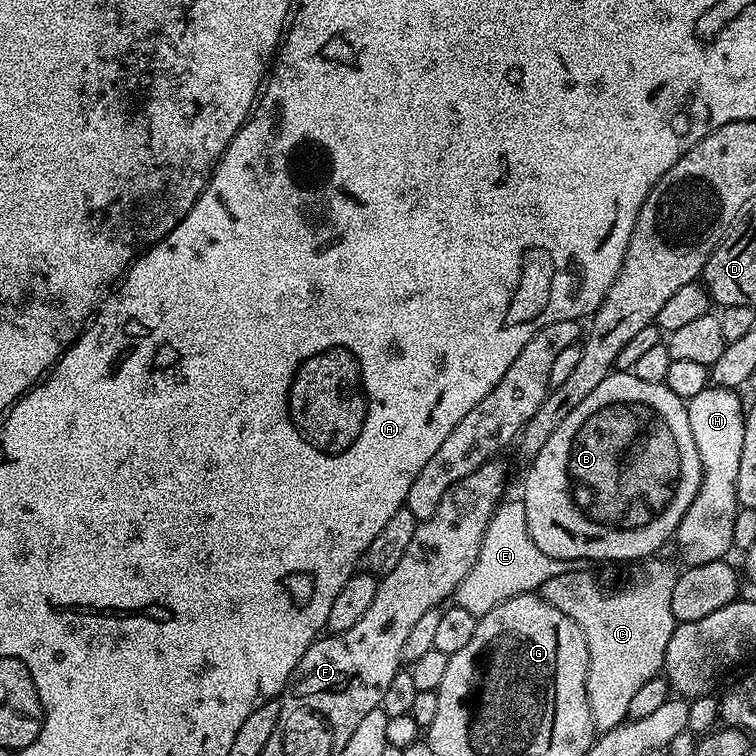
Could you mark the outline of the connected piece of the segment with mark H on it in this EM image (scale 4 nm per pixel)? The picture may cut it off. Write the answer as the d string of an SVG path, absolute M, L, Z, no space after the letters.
M709 386L702 390L702 394L694 394L694 398L687 401L690 430L704 471L698 494L694 494L694 502L690 502L690 510L686 510L674 537L674 545L688 566L702 566L706 562L725 559L729 555L727 552L734 548L738 462L742 462L746 415L746 404L740 401L740 395L731 388Z

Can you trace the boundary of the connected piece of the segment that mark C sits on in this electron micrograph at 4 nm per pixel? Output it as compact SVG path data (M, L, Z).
M660 558L649 559L643 565L645 568L641 576L634 577L625 588L616 588L613 592L607 592L590 573L575 572L575 570L550 578L538 589L538 595L546 603L562 610L562 614L574 618L582 634L586 634L590 654L586 698L590 702L590 718L594 722L597 733L600 734L614 730L628 719L633 695L645 682L650 682L650 678L661 675L664 667L664 655L678 623L670 610L670 594L674 590L678 568L675 568L668 560L656 559Z

